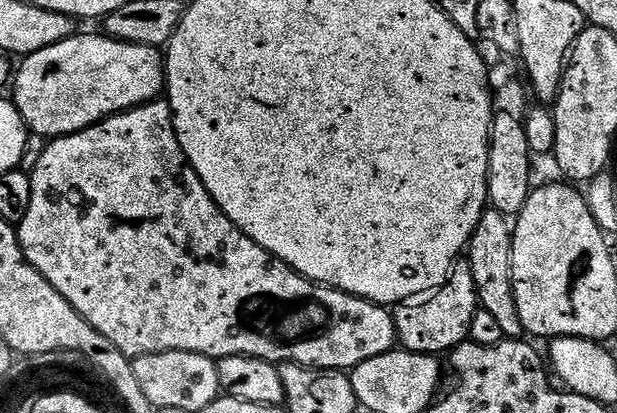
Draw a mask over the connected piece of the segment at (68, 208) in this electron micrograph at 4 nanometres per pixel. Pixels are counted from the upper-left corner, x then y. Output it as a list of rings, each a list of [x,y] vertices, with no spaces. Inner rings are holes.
[[[168,99],[146,100],[144,104],[136,104],[134,108],[126,108],[123,112],[106,116],[96,124],[80,128],[78,132],[66,132],[64,136],[52,137],[39,154],[35,166],[28,169],[27,175],[31,196],[27,202],[27,214],[23,214],[21,223],[16,225],[17,243],[20,244],[27,262],[39,274],[43,274],[47,282],[51,282],[54,290],[79,315],[100,334],[109,338],[128,358],[151,352],[183,350],[198,352],[210,358],[243,354],[274,362],[290,360],[310,364],[313,368],[348,370],[363,362],[363,358],[383,354],[394,347],[393,313],[386,305],[375,304],[361,296],[352,296],[350,292],[328,288],[325,284],[317,284],[306,276],[300,276],[291,266],[282,262],[281,257],[273,256],[263,250],[263,246],[247,238],[247,234],[243,234],[243,230],[239,230],[239,226],[235,226],[231,218],[227,218],[227,214],[223,214],[223,210],[211,198],[211,194],[203,186],[179,146]]]

